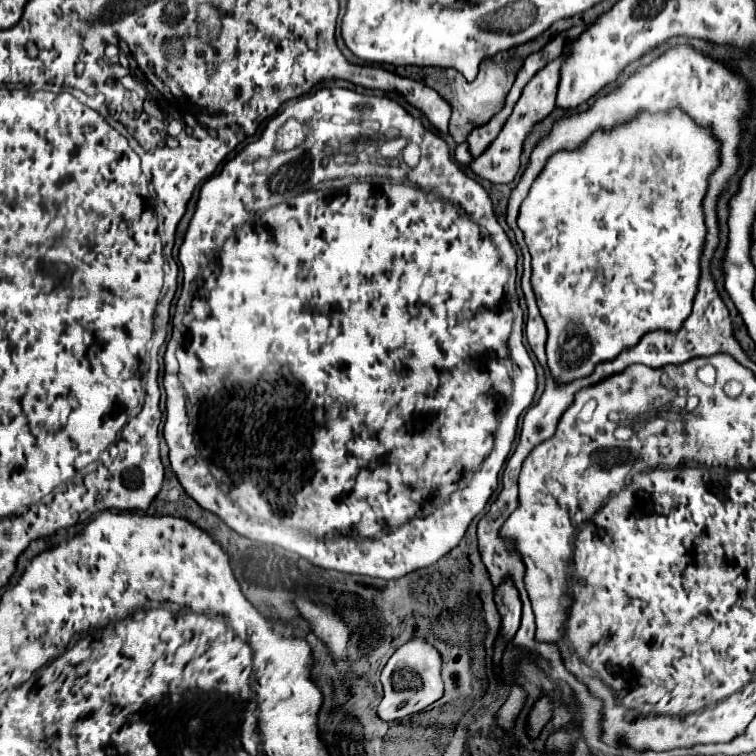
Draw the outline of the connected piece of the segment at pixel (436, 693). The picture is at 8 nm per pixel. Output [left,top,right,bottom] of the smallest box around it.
[377,638,443,720]

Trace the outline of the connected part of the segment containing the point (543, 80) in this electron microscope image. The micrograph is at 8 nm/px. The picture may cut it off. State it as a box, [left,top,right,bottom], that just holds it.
[471,58,565,184]

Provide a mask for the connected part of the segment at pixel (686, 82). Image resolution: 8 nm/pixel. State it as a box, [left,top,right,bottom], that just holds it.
[507,46,751,370]

